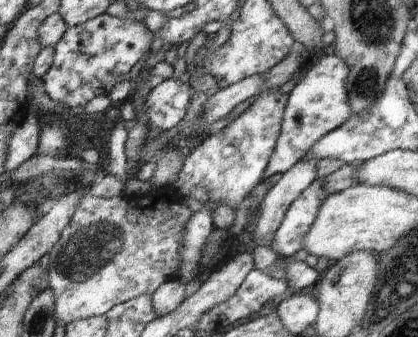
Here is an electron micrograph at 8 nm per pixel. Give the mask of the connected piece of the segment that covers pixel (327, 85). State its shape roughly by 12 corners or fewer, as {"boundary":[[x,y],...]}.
{"boundary":[[324,56],[288,95],[265,178],[350,120],[350,68]]}

